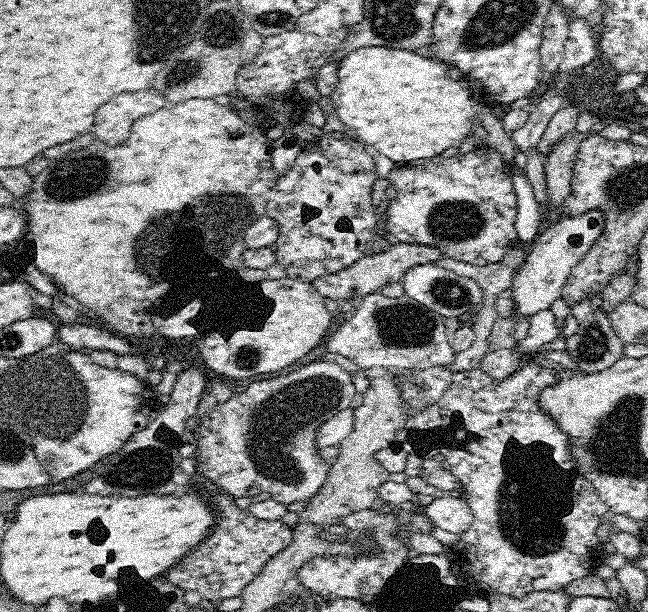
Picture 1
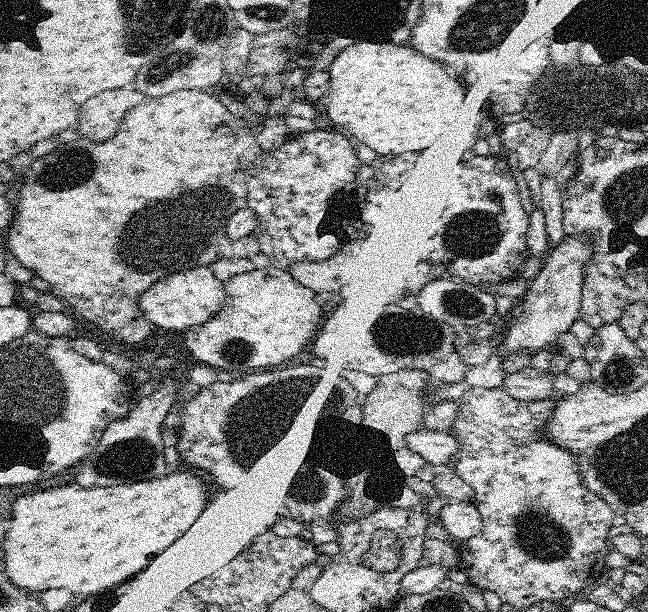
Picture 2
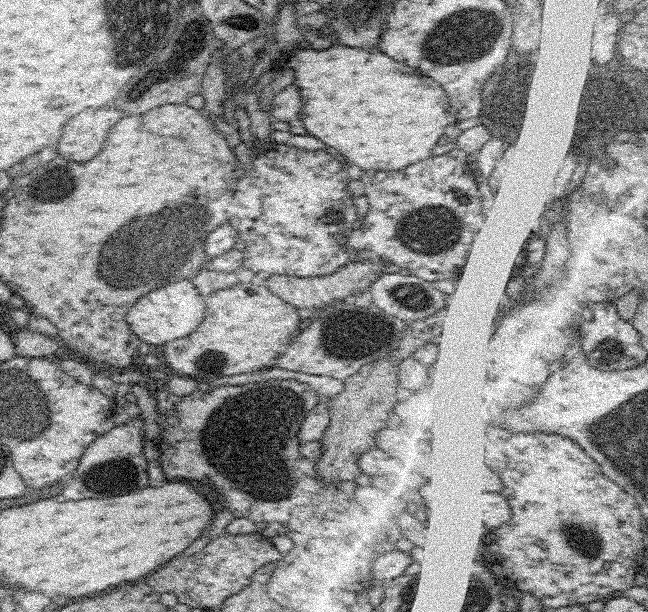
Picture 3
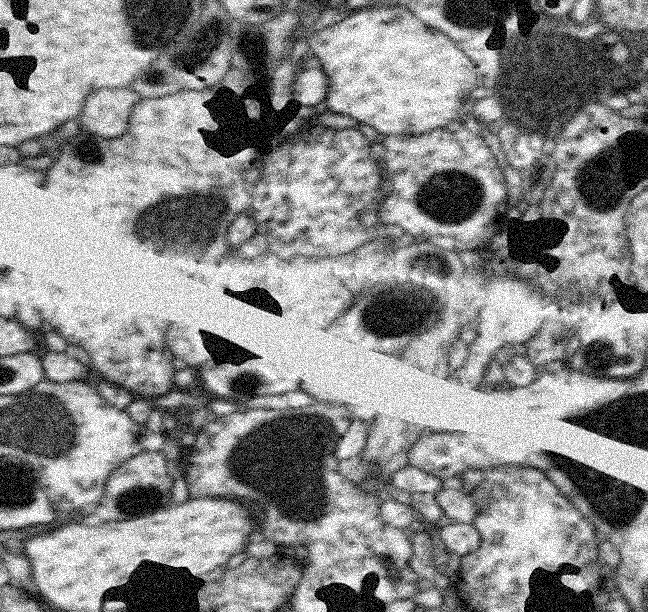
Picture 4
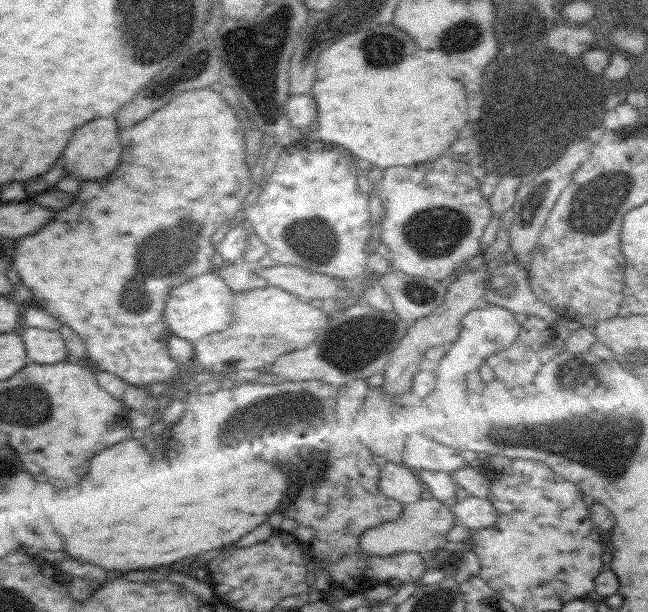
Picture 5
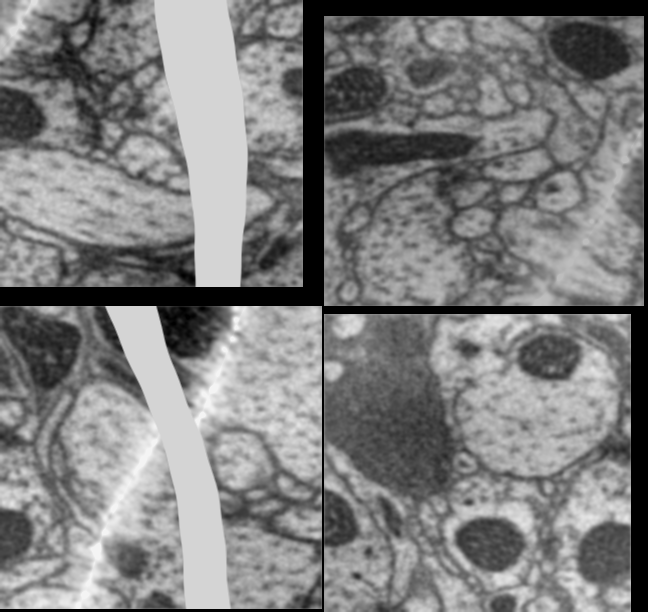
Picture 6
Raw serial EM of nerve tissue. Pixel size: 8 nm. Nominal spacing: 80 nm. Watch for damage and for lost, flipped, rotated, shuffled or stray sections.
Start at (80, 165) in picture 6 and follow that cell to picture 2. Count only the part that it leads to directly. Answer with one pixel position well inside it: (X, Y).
(88, 541)

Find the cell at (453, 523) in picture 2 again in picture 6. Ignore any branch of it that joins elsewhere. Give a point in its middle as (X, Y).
(472, 223)

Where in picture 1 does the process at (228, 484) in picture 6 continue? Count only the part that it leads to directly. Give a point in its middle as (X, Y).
(114, 122)

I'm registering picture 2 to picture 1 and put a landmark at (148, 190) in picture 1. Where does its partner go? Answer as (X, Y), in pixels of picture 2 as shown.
(134, 180)

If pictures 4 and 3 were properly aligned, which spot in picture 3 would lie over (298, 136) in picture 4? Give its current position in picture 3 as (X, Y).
(274, 152)

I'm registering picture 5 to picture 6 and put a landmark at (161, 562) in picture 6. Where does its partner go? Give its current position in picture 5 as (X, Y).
(131, 250)

